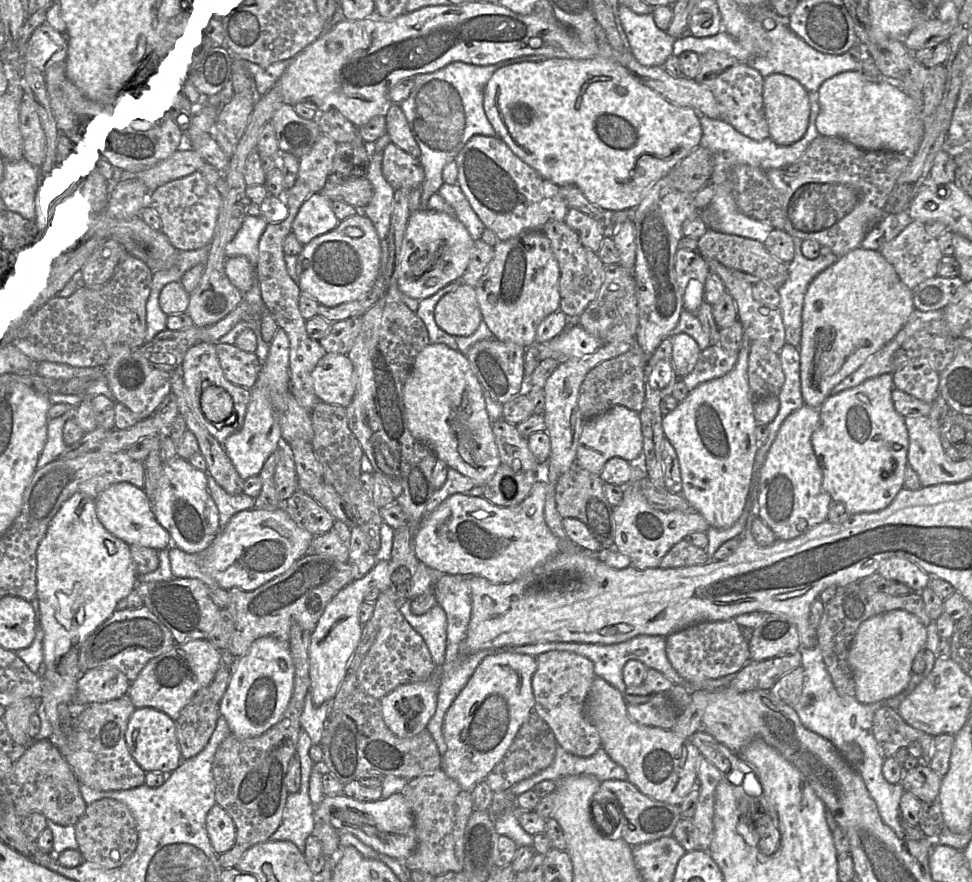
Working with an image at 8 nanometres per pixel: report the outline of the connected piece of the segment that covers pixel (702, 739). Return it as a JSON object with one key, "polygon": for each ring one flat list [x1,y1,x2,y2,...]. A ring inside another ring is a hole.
{"polygon":[[698,730,688,739,704,758,723,773,723,777,727,778,727,774,735,769,740,770,744,775,753,772,753,769,737,754,731,752,704,730]]}

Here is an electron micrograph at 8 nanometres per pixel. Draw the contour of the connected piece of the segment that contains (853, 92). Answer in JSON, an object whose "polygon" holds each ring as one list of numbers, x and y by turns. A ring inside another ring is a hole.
{"polygon":[[855,70,826,80,818,89,817,96,819,113,816,127,819,135,840,137,867,151,907,151,915,105,900,88,885,81,870,81,861,70]]}

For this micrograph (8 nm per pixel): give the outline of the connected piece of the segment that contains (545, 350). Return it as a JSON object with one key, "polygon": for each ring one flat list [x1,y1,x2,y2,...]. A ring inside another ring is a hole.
{"polygon":[[581,325,566,328,560,335,545,343,535,343,540,361,553,358,560,362,592,355,603,344]]}

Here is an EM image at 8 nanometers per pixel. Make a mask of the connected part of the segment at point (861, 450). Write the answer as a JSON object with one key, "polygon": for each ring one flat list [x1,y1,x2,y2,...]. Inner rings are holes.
{"polygon":[[883,374,836,395,829,395,819,407,819,426,812,435,811,443,822,471,822,487,832,502,844,505,849,515,882,511,903,488,908,466,908,431,905,418,894,408,893,389,892,375]]}

